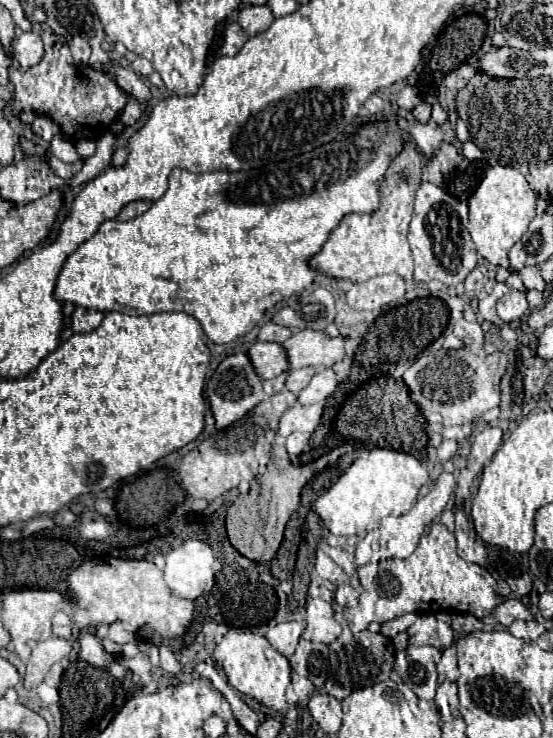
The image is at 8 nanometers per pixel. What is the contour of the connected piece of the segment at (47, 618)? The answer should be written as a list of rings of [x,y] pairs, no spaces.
[[[10,590],[2,596],[2,600],[4,600],[2,622],[12,636],[14,654],[20,660],[26,660],[30,656],[30,648],[34,642],[48,640],[52,636],[50,624],[52,624],[52,616],[58,612],[58,606],[62,604],[62,596],[54,590]]]

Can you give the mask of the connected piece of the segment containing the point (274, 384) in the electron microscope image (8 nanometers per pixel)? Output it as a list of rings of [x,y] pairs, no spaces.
[[[284,372],[284,374],[280,374],[280,376],[274,376],[274,378],[270,378],[270,380],[264,380],[264,392],[266,392],[268,396],[272,396],[272,394],[284,390],[284,380],[286,380],[286,376],[288,376],[288,372]]]

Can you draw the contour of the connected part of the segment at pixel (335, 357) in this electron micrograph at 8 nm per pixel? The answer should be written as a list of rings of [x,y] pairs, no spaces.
[[[304,328],[296,330],[292,338],[284,342],[288,350],[290,370],[304,368],[304,366],[334,366],[344,358],[344,344],[348,336],[330,338],[326,332]]]

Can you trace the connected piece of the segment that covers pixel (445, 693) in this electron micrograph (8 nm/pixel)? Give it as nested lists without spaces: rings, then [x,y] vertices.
[[[442,682],[436,690],[436,706],[438,706],[444,722],[448,722],[460,714],[459,704],[458,696],[456,696],[456,684],[454,682]]]

